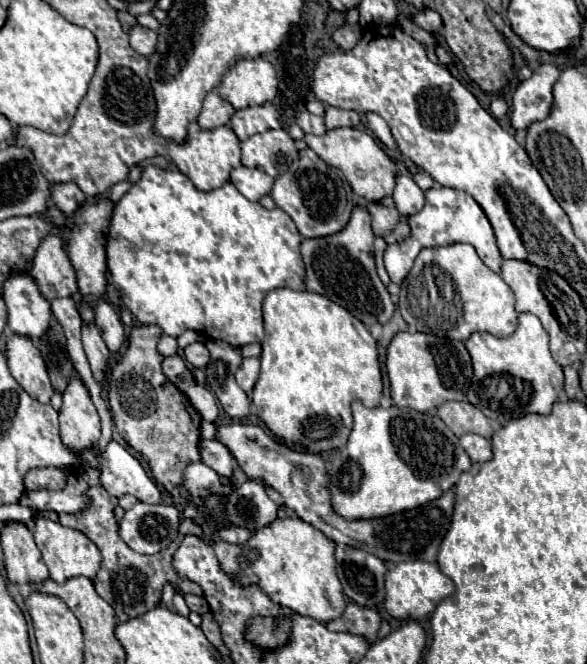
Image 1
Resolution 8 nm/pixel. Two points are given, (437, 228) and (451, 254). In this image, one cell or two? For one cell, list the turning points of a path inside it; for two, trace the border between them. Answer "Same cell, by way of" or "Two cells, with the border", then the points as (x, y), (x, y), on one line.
Two cells, with the border (420, 254), (420, 251), (425, 248), (443, 247), (454, 243), (467, 243), (476, 249), (476, 253), (479, 256)

